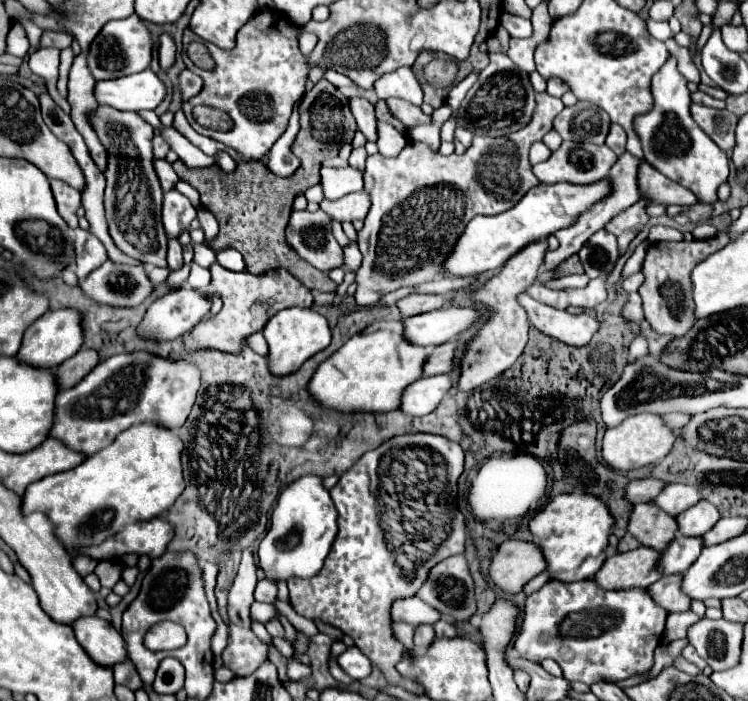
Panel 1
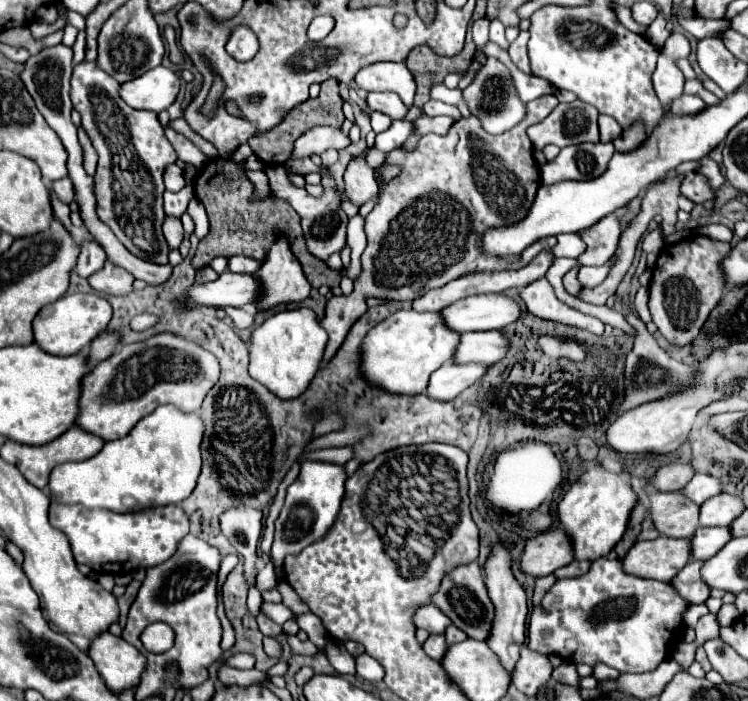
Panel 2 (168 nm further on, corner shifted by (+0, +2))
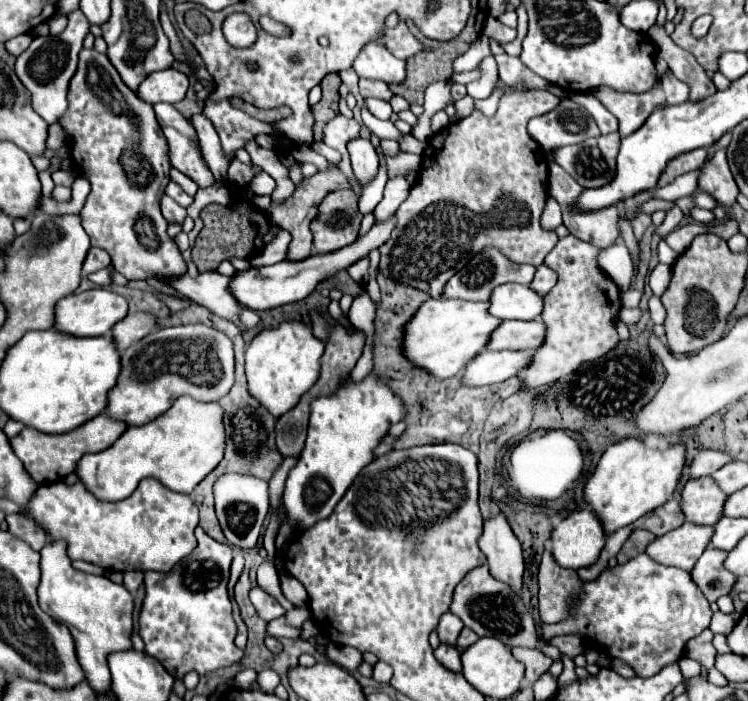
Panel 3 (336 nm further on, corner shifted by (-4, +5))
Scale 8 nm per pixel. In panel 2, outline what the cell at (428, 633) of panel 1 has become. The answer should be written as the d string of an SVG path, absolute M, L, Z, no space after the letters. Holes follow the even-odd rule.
M429 633L427 641L423 643L423 651L425 651L431 659L435 659L435 661L441 659L441 655L445 653L445 647L447 647L445 637L443 637L443 635L433 635L433 633Z

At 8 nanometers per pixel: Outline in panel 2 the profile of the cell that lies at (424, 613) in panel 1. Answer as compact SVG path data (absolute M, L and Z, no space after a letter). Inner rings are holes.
M423 605L415 611L413 623L415 627L427 629L431 633L443 633L445 627L451 623L451 619L447 619L447 615L441 613L435 605Z

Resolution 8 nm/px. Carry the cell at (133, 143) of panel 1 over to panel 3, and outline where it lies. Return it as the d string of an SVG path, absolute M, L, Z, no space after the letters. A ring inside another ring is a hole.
M81 50L77 72L69 82L69 106L65 116L59 120L61 128L71 142L71 160L79 172L89 180L91 192L81 210L81 224L91 238L91 246L103 248L111 256L113 268L127 280L149 280L149 278L179 278L187 274L187 264L167 234L167 220L161 216L159 200L169 182L169 156L167 140L157 124L151 104L145 104L131 92L109 58L95 50Z

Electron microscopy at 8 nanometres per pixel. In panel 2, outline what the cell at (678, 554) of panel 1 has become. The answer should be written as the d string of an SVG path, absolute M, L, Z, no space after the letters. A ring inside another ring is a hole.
M699 527L691 539L691 555L695 559L713 557L731 539L727 527Z

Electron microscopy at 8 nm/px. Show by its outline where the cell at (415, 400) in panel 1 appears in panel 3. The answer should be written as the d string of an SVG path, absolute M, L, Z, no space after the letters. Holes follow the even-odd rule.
M483 350L465 366L461 378L467 380L467 384L477 386L505 382L525 370L531 364L531 356L533 350Z

